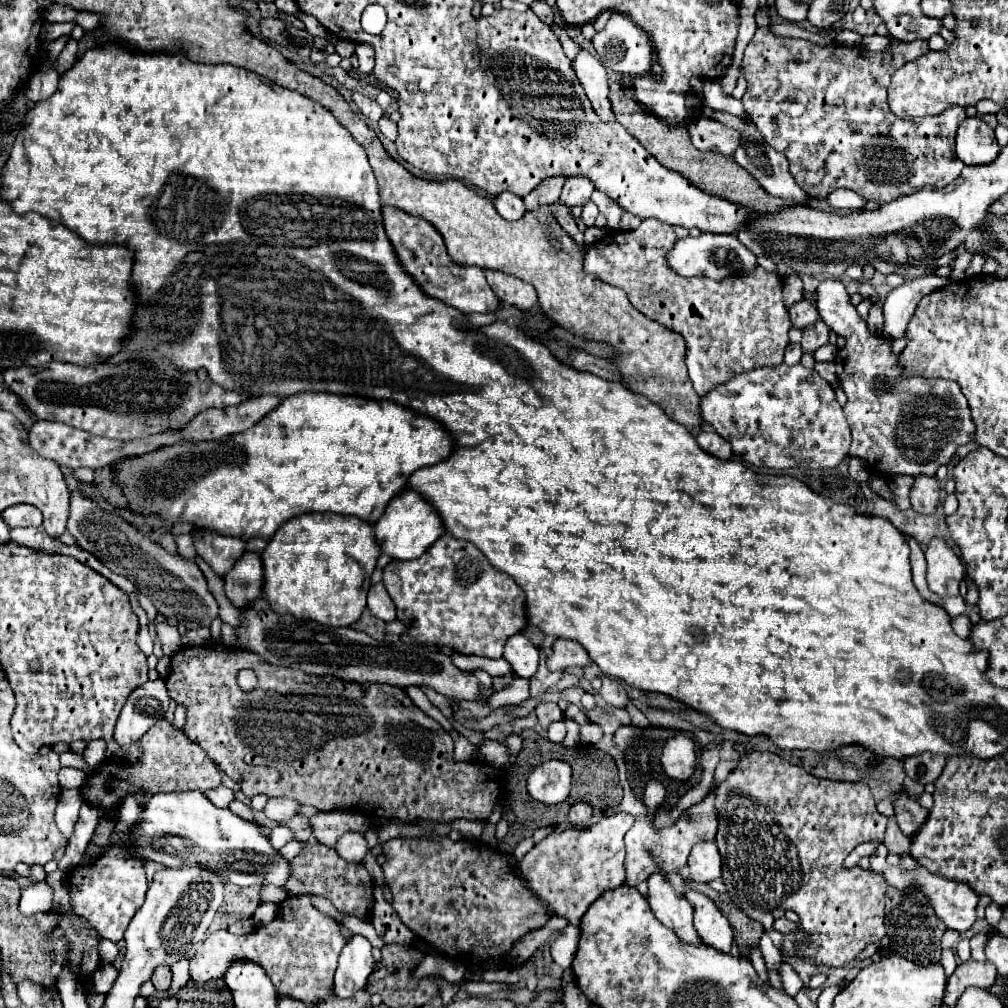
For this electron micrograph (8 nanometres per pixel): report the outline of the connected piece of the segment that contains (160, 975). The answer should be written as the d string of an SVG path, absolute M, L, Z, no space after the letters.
M157 966L153 970L151 982L159 992L167 992L171 988L171 968L169 966Z

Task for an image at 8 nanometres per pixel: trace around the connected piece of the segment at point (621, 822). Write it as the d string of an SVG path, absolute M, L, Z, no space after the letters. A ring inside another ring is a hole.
M613 814L591 826L589 830L553 832L537 842L519 862L519 872L527 886L543 898L543 902L557 914L579 926L581 914L603 892L613 890L625 882L625 844L623 836L631 828L629 814Z

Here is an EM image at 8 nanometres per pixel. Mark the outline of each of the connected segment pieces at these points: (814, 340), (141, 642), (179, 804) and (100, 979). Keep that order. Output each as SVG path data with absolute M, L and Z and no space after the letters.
M815 322L813 326L807 326L803 330L803 352L815 352L819 346L829 342L829 326L825 326L825 322Z
M141 626L141 628L139 628L137 646L143 650L143 654L145 654L145 656L149 656L149 654L153 652L153 638L151 638L151 634L147 632L147 626Z
M159 792L159 794L155 794L155 796L151 796L151 800L143 806L143 810L141 810L141 818L131 826L131 832L133 832L133 840L129 840L129 842L125 842L125 846L129 848L129 854L133 856L133 858L139 858L139 860L143 860L143 862L159 862L159 864L163 864L163 866L169 866L169 868L173 868L173 866L183 866L185 862L187 864L201 864L201 866L207 866L209 870L213 870L215 874L219 874L223 880L227 880L227 882L233 882L233 884L237 884L237 886L253 886L253 884L275 884L275 886L285 886L285 882L289 880L289 862L287 860L279 860L279 856L277 856L277 850L273 850L271 848L271 844L269 844L269 840L261 834L261 826L257 826L257 824L253 824L253 822L247 822L247 820L241 820L239 816L235 816L231 810L221 810L221 808L217 808L213 802L209 802L201 792Z
M101 964L97 974L93 974L93 984L85 984L85 992L97 992L97 994L107 994L117 978L117 970L111 964Z

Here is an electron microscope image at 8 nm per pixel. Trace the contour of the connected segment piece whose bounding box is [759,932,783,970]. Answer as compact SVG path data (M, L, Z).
M763 932L761 940L759 940L759 948L761 948L761 952L763 952L763 958L765 958L767 968L769 968L769 970L777 970L783 958L781 958L779 948L773 944L773 940L769 938L769 934L767 934L767 932Z

